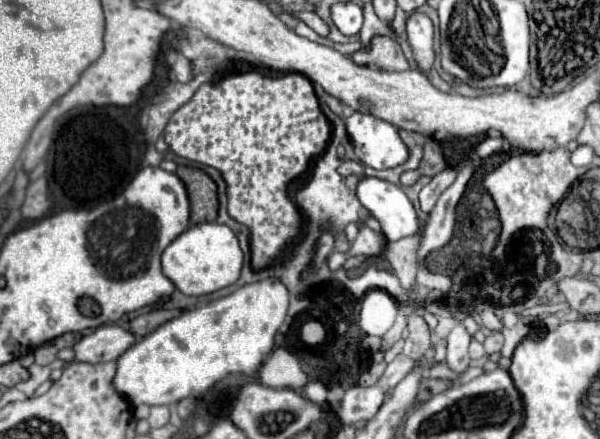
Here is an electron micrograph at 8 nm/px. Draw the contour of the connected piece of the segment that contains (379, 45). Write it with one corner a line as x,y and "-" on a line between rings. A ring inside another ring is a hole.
386,35
372,37
370,45
356,51
352,55
352,59
356,63
366,63
366,65
374,63
386,71
402,71
402,69
410,67
400,45
392,37
386,37

